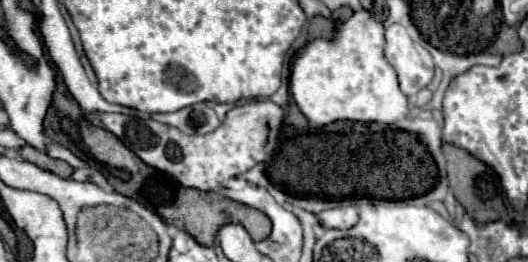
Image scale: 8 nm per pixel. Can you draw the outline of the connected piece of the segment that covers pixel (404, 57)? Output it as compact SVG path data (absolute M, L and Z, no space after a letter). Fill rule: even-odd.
M389 25L385 29L385 41L385 59L397 71L401 91L413 97L433 79L433 57L403 25Z

